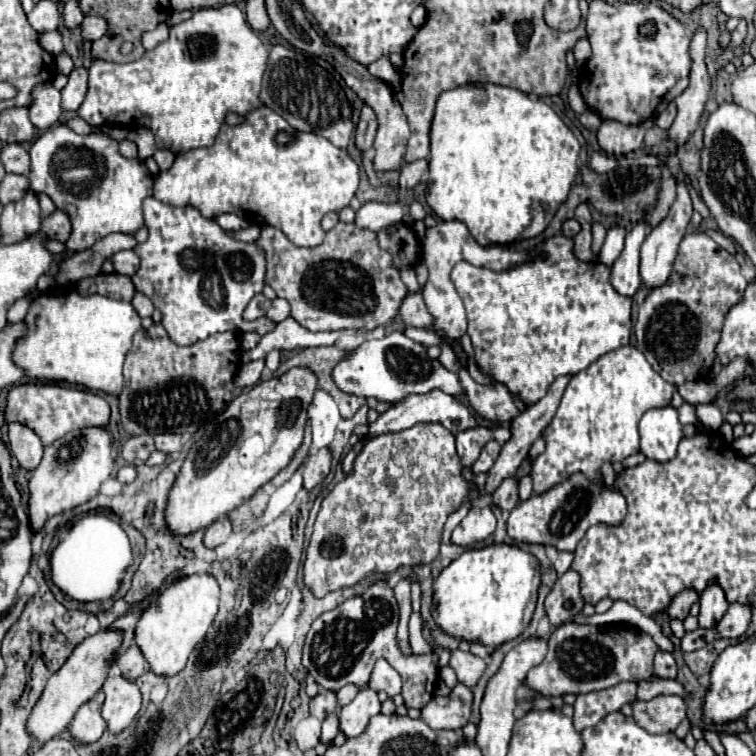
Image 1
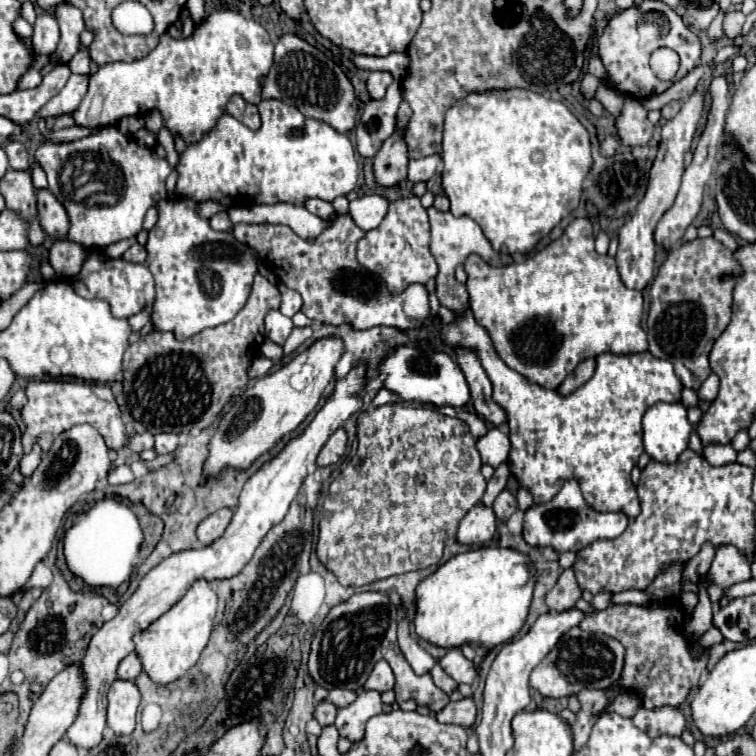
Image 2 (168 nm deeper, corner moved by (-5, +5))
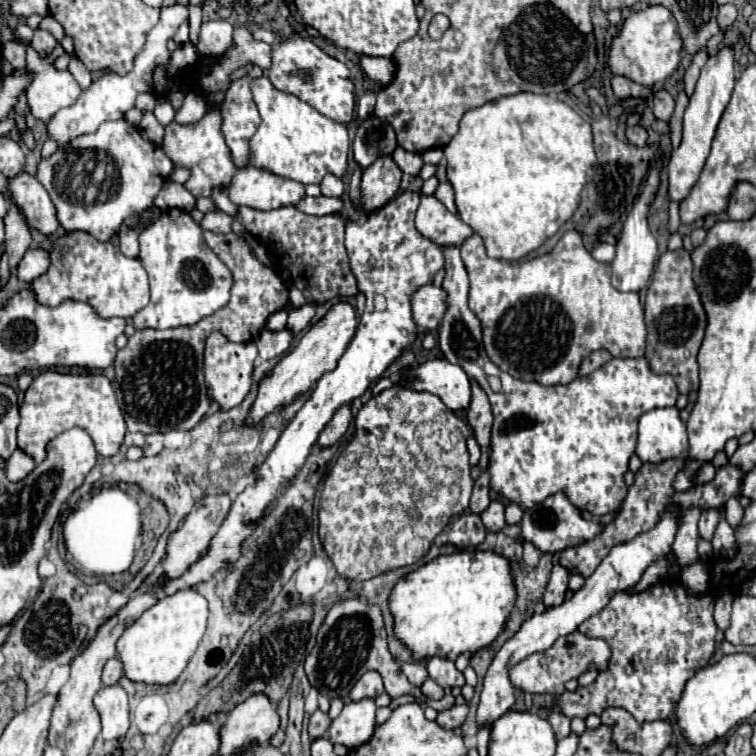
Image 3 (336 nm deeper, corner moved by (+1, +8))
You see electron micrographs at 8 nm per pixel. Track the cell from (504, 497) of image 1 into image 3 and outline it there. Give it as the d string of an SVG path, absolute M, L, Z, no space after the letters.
M500 500L490 502L490 506L480 514L480 518L490 532L500 532L506 524L504 522L504 504Z

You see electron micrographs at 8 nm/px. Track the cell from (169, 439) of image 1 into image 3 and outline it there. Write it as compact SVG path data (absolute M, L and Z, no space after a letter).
M148 434L146 436L146 444L144 444L144 456L154 456L154 454L158 454L164 446L164 434Z

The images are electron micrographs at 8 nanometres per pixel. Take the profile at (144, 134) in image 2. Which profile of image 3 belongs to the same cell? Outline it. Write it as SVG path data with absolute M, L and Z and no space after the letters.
M146 112L146 114L144 114L144 118L142 118L142 122L140 122L140 134L142 134L146 140L154 142L156 146L162 144L164 128L158 124L158 120L154 118L152 112Z

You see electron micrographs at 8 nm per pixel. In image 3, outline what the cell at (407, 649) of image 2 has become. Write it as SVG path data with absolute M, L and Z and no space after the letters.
M400 662L400 668L402 668L402 672L406 674L406 678L408 678L412 684L416 684L416 686L420 686L420 684L424 682L424 678L428 676L426 666L424 666L424 664L418 664L418 662Z

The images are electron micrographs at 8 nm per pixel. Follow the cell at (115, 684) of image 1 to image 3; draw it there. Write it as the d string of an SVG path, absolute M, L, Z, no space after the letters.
M120 684L104 686L94 696L94 706L102 720L100 738L114 740L128 732L128 696Z

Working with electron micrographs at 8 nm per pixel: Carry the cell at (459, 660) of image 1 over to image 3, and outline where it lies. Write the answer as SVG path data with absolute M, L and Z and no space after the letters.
M434 656L434 658L428 660L426 668L428 668L430 678L432 678L434 682L438 682L440 686L450 686L450 688L452 688L452 686L464 686L464 684L466 684L462 672L460 672L460 670L454 666L454 662L448 660L448 658Z

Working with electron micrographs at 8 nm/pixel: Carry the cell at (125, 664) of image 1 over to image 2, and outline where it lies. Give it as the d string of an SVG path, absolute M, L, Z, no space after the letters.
M130 653L130 655L128 655L126 659L122 659L120 665L118 665L118 679L134 681L140 673L142 673L142 665L140 665L136 653Z

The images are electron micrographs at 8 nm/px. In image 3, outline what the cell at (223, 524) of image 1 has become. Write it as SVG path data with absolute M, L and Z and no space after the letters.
M222 494L222 496L204 496L200 502L196 502L196 506L192 508L192 512L182 522L180 530L176 530L170 536L166 558L162 560L162 566L160 566L160 572L164 572L166 578L178 578L178 576L182 576L188 570L188 566L194 564L206 552L212 536L216 534L216 530L220 528L222 520L228 514L230 504L232 502L230 502L230 496L228 494Z

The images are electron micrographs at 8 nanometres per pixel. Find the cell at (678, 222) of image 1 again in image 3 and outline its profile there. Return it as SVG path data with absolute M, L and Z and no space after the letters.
M730 48L720 50L714 58L708 58L706 66L700 72L696 90L690 96L690 104L688 104L688 108L684 112L682 144L678 146L678 150L672 152L672 158L668 162L668 200L680 202L682 198L686 198L686 194L698 182L702 166L704 166L704 162L706 162L706 158L710 154L710 144L714 140L716 126L720 122L720 116L722 116L724 108L730 102L734 80L736 80L736 74L734 74L734 54L732 54Z

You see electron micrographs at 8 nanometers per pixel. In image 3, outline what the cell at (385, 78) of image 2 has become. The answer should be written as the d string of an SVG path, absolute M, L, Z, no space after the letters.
M374 90L364 92L364 96L358 100L358 122L370 116L374 112L374 106L376 106L376 92Z

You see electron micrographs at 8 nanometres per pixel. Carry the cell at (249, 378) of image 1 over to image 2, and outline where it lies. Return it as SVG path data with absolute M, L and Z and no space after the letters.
M266 339L266 341L262 343L260 351L262 351L262 355L264 355L264 357L268 357L268 359L272 359L272 361L282 359L282 355L284 355L282 345L276 345L276 343L274 343L274 341L270 341L270 339Z

